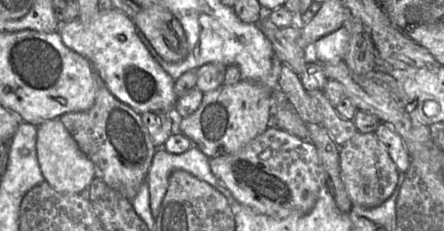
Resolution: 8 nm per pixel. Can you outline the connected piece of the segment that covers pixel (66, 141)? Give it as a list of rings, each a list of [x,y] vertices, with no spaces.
[[[60,118],[44,121],[37,127],[37,158],[45,181],[54,190],[64,194],[79,194],[89,188],[95,178],[94,165],[79,149]]]

